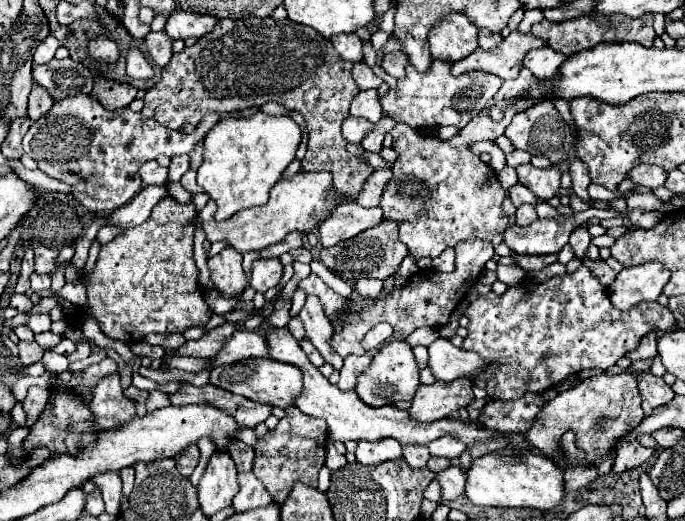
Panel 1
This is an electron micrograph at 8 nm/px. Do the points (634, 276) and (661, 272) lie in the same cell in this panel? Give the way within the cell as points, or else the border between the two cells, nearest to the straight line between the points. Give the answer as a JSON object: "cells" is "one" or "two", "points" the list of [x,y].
{"cells":"one","points":[[647,274]]}

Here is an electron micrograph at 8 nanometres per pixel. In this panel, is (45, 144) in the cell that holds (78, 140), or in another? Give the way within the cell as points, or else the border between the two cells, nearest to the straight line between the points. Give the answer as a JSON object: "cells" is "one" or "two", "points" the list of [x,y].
{"cells":"one","points":[[62,153]]}

